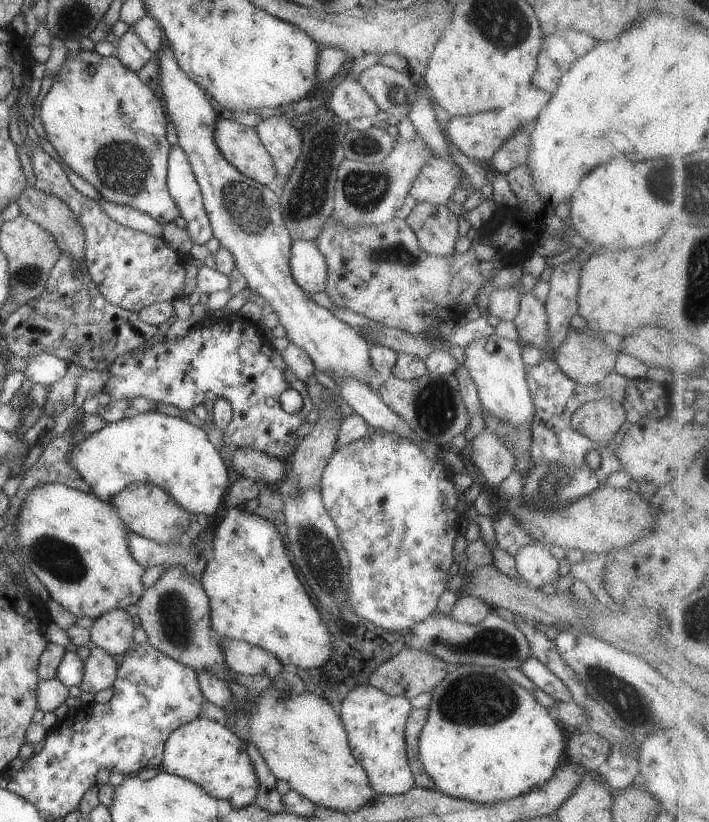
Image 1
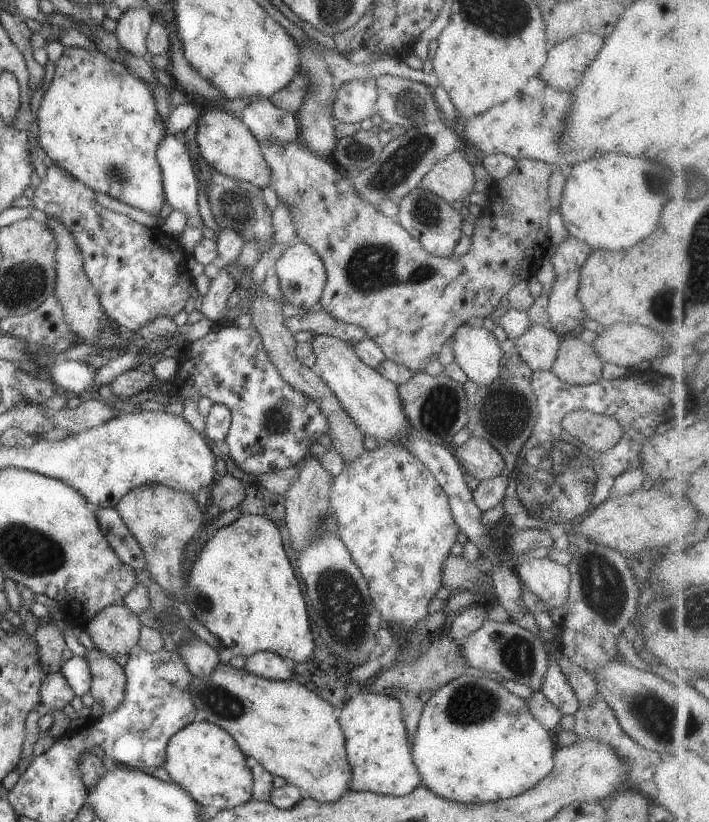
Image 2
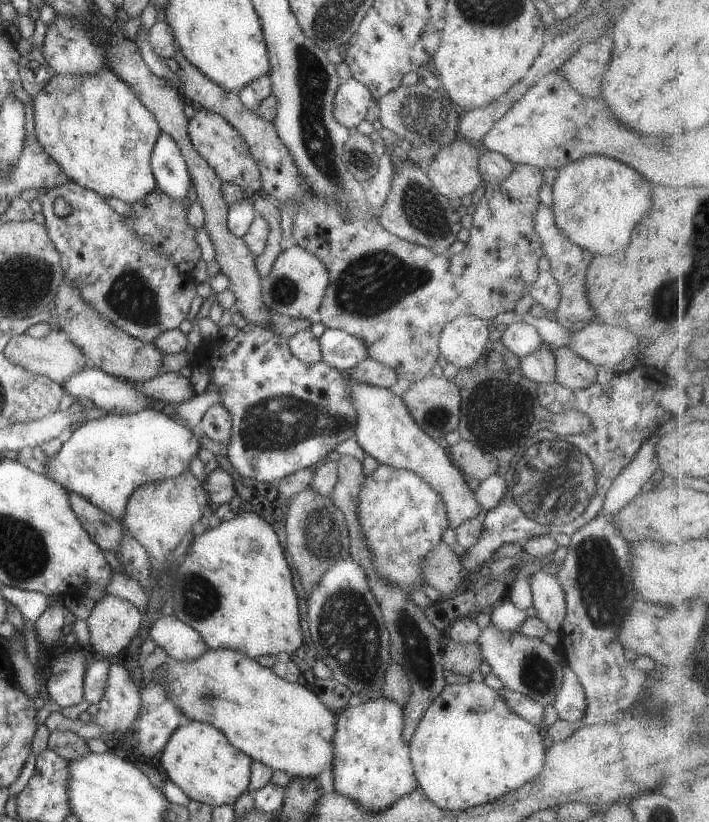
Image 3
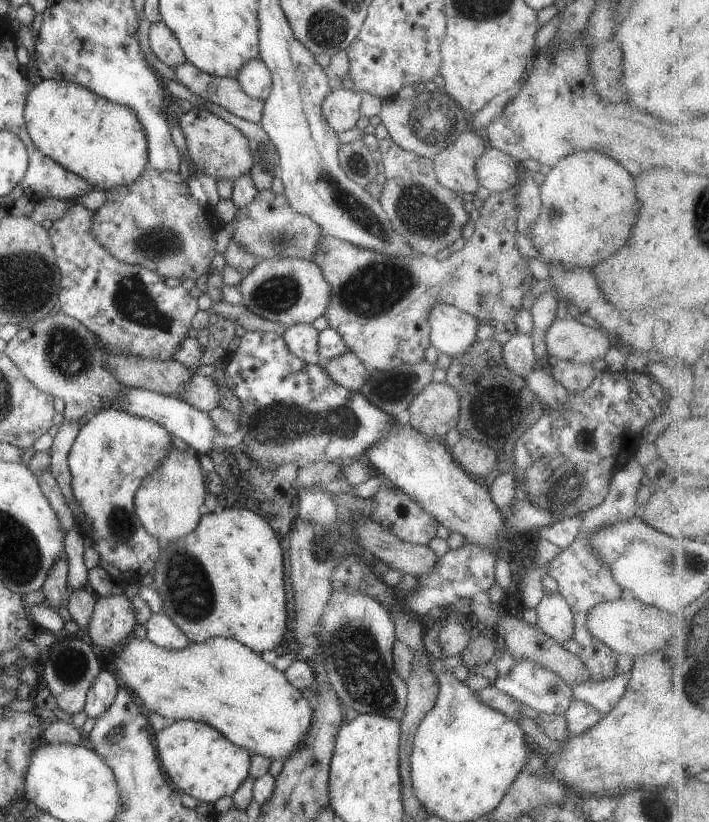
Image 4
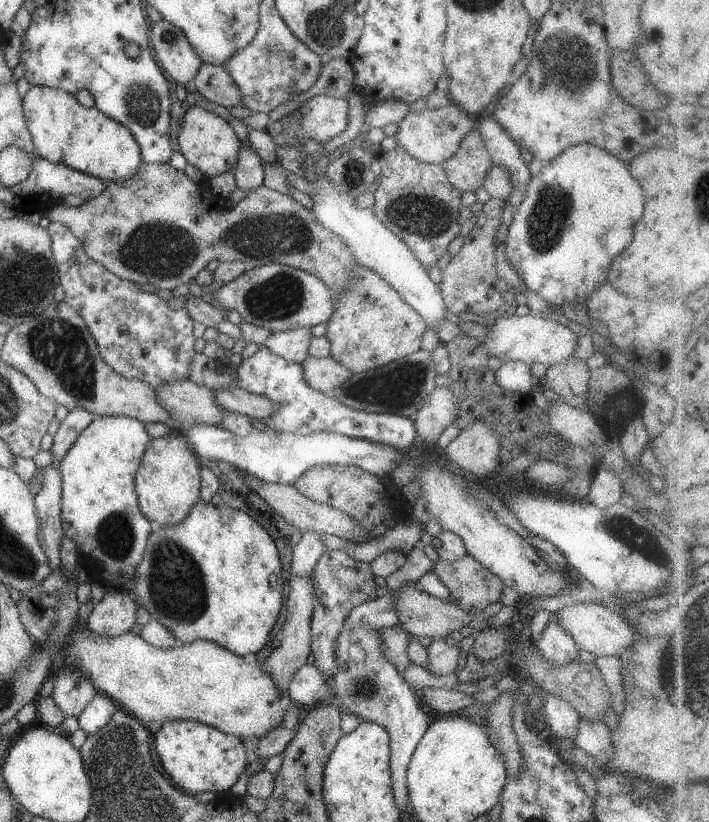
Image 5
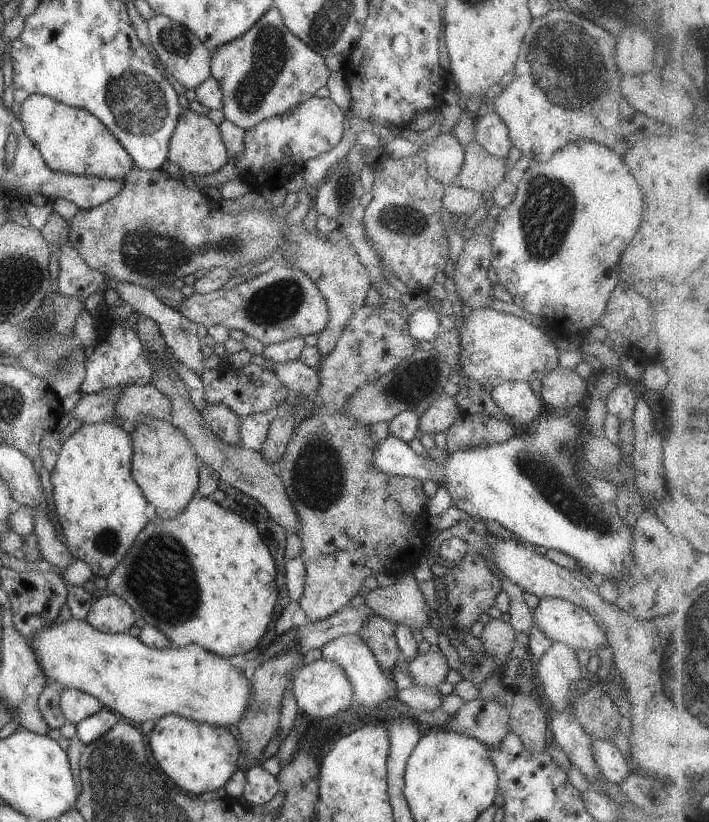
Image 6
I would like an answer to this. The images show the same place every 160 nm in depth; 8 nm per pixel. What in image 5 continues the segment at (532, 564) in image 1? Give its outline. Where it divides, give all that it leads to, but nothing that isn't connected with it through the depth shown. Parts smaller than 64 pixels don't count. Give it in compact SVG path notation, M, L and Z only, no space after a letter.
M553 614L549 615L546 627L537 639L535 641L537 652L547 662L553 662L557 666L565 666L577 659L579 649L573 642L573 638L563 628L557 626L557 620L553 618Z

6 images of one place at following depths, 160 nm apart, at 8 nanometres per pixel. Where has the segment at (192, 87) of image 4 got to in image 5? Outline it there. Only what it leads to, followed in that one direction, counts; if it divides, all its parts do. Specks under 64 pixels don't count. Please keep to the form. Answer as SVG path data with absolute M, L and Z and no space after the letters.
M199 64L199 69L193 76L193 88L203 99L236 114L242 106L239 88L221 65Z

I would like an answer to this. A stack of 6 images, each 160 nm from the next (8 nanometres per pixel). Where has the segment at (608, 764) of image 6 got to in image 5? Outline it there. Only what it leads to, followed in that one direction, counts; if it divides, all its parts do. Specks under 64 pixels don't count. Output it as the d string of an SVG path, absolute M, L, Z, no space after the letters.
M579 718L575 726L575 736L570 737L575 747L587 755L597 756L600 762L607 758L609 750L609 729L599 720Z

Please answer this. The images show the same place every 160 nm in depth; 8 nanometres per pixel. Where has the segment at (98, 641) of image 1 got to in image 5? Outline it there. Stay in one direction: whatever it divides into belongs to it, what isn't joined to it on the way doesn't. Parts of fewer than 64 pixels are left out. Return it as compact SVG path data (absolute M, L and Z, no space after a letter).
M108 589L99 602L94 602L93 610L89 612L85 628L97 636L103 638L115 638L128 632L135 621L135 610L137 605L129 598L128 591Z

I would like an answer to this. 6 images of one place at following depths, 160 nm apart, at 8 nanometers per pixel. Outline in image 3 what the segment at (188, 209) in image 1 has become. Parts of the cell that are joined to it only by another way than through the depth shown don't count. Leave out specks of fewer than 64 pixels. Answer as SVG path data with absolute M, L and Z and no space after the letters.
M163 132L158 134L150 155L150 168L159 192L179 202L185 198L191 178L185 160L171 136Z

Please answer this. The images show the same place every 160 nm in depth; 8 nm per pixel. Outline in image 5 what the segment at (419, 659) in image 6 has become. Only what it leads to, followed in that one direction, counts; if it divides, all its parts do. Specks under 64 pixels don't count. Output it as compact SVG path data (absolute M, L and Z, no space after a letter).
M449 636L433 639L426 649L427 662L423 669L435 675L451 674L457 668L459 643Z

